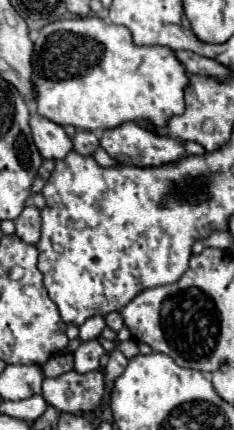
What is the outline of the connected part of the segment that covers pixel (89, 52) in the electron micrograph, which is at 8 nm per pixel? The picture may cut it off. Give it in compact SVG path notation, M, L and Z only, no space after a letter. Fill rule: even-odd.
M96 16L46 24L34 44L32 66L32 82L38 92L38 112L60 126L70 124L78 130L100 132L124 122L144 120L156 128L164 128L172 116L184 114L184 90L190 84L190 76L176 54L162 46L138 46L132 42L132 34L126 26L108 24Z

